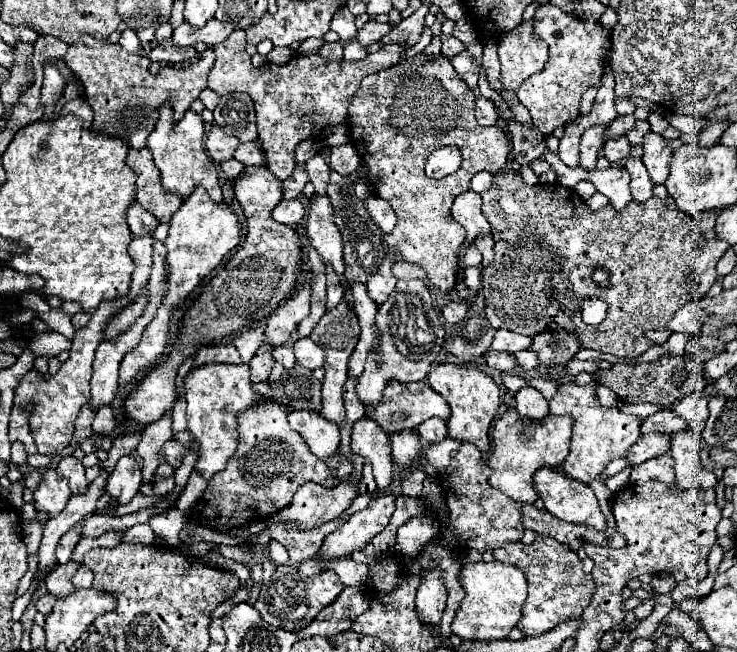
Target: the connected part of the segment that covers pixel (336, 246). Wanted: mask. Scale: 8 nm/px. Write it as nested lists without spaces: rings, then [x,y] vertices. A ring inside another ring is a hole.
[[[313,194],[309,196],[307,208],[307,238],[317,250],[325,264],[331,264],[339,278],[345,274],[343,262],[343,238],[333,222],[333,206],[327,196]]]

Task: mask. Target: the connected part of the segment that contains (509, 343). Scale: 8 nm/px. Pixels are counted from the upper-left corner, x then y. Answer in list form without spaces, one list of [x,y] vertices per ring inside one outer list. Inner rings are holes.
[[[497,330],[491,350],[503,350],[503,352],[519,352],[519,350],[527,350],[531,346],[531,338],[523,336],[523,334],[515,334],[509,330]]]

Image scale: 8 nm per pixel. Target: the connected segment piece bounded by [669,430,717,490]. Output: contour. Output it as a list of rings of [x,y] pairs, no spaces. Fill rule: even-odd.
[[[691,430],[671,436],[669,456],[675,460],[675,484],[681,490],[715,486],[715,474],[705,472],[699,462],[699,444]]]

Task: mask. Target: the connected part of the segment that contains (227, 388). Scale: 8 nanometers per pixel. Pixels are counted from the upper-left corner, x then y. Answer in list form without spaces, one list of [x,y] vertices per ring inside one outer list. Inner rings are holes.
[[[205,364],[185,378],[185,398],[187,398],[187,430],[193,434],[197,444],[197,464],[195,470],[203,474],[205,480],[211,480],[213,474],[225,470],[229,458],[237,452],[239,432],[237,432],[237,414],[259,406],[267,400],[253,390],[249,378],[249,366],[245,364]]]

